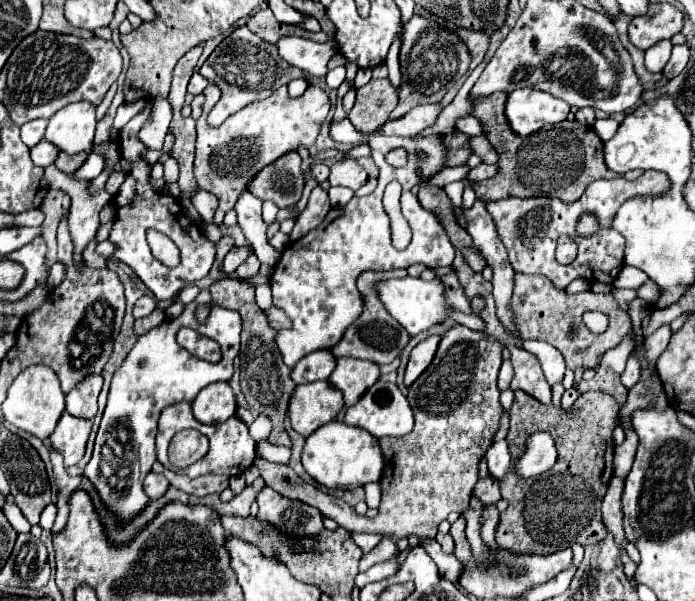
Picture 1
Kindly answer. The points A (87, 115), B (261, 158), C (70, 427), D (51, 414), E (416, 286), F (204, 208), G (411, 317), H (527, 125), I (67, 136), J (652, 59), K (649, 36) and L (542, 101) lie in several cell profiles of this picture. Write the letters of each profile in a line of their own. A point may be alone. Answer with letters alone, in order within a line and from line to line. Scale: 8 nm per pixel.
A I
B
C
D
E G
F
H L
J
K

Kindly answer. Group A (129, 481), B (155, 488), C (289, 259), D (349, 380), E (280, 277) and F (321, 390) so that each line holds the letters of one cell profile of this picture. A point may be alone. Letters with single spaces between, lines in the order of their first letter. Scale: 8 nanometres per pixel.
A
B
C E
D
F

